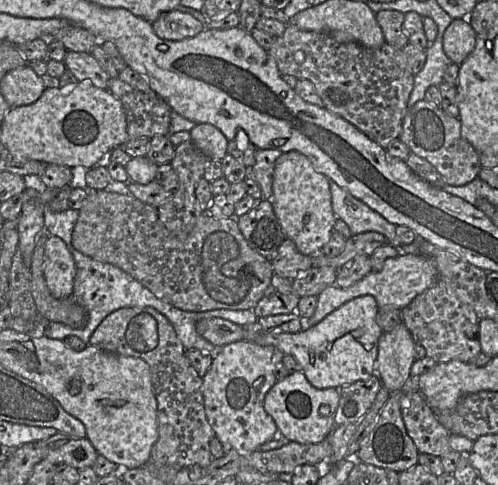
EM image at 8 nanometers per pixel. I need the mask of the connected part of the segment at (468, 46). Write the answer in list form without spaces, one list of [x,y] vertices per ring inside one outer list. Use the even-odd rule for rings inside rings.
[[[453,19],[443,35],[443,50],[453,63],[460,65],[473,52],[476,36],[468,21]]]

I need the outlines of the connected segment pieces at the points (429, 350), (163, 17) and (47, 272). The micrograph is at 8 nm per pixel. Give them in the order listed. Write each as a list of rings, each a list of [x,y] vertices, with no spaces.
[[[440,282],[417,296],[400,312],[402,323],[410,331],[416,343],[423,346],[426,356],[437,363],[452,360],[471,362],[482,352],[479,340],[480,319],[469,305],[451,295]]]
[[[177,10],[163,12],[152,22],[156,35],[164,40],[180,41],[205,30],[193,15]]]
[[[50,235],[45,242],[43,273],[53,297],[61,299],[72,295],[75,261],[65,242],[57,236]]]

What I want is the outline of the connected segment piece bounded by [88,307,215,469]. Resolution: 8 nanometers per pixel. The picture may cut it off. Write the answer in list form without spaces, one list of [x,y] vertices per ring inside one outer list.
[[[125,307],[109,314],[94,330],[89,344],[103,351],[123,356],[143,359],[150,367],[153,392],[157,400],[158,439],[153,445],[149,461],[154,464],[181,469],[198,465],[207,467],[213,457],[210,452],[210,441],[215,436],[210,427],[204,409],[201,392],[202,377],[189,364],[185,348],[178,338],[172,324],[160,312],[152,307]]]

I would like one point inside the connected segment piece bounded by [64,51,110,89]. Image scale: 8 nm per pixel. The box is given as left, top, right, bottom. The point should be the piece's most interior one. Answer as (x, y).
(83, 65)

